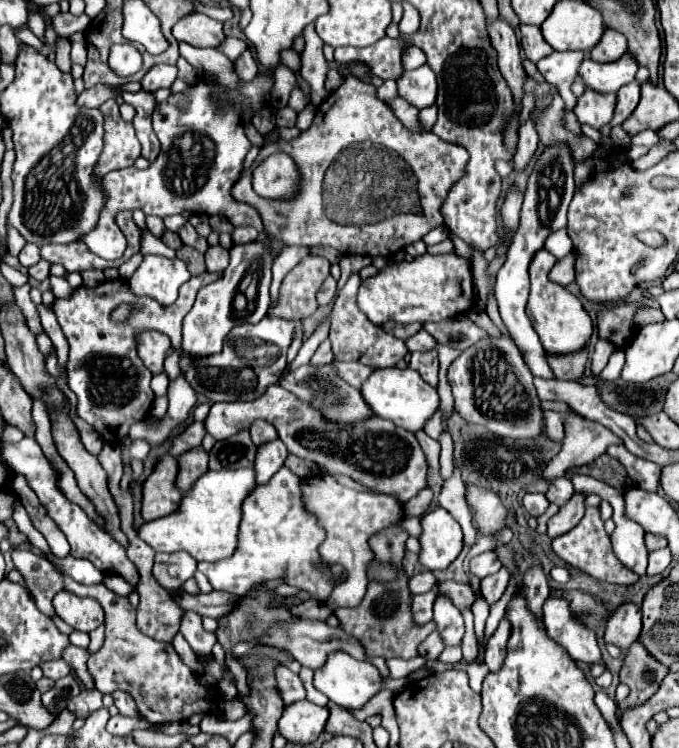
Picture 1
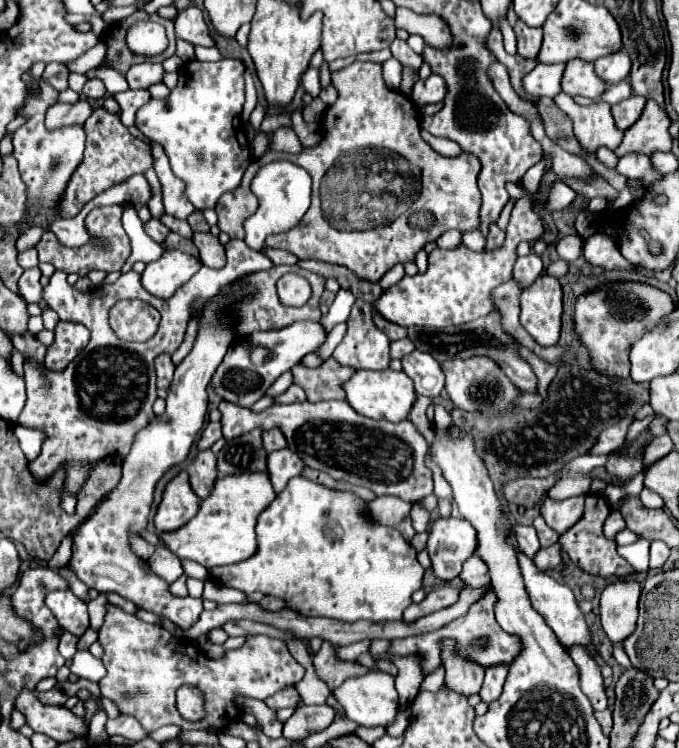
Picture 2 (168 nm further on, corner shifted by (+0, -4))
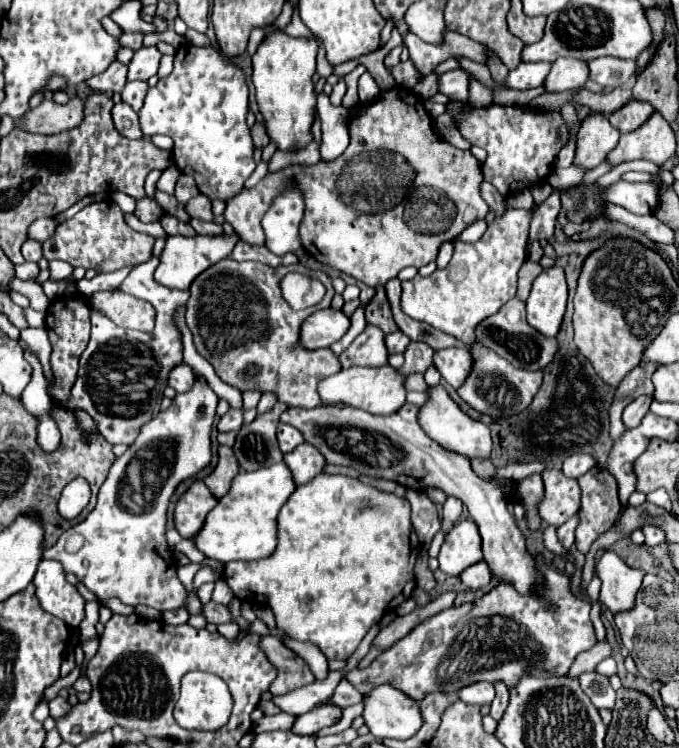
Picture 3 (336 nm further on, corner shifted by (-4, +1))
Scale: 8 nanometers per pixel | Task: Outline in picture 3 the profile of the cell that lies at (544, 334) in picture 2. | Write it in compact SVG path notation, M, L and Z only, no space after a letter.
M561 266L543 270L527 298L527 322L543 336L553 338L559 332L567 306L567 284Z

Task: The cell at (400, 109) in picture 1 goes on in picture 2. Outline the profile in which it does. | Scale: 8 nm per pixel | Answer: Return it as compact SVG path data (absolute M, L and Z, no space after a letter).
M421 129L421 137L423 137L427 143L431 143L431 147L433 147L435 151L439 151L441 155L453 157L453 155L459 155L459 153L461 153L461 147L459 147L457 143L449 141L449 139L443 139L443 137L433 137L431 133L427 133L427 131L423 131L423 129Z

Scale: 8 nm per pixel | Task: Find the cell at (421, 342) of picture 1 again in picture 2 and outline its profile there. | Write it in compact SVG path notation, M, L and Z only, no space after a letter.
M409 337L399 339L399 341L393 341L393 343L391 343L391 357L393 357L393 359L403 359L403 357L409 355L413 349L415 349L415 345L413 345L413 341L411 341Z

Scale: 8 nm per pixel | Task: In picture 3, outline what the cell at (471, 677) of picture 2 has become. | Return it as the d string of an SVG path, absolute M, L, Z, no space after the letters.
M477 682L475 686L467 686L467 690L459 690L459 698L471 706L485 706L493 702L495 686L487 686L487 682Z

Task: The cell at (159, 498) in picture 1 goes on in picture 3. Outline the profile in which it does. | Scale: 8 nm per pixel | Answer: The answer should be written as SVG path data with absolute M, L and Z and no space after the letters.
M195 480L175 506L177 532L183 538L195 538L195 534L203 528L209 510L215 506L217 498L209 492L209 488L201 480Z

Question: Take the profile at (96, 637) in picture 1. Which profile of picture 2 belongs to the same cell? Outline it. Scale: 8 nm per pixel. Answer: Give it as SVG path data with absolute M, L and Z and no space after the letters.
M99 595L97 599L89 601L89 619L91 619L91 629L93 631L99 631L101 625L103 625L103 617L105 617L105 603L107 599L103 595Z

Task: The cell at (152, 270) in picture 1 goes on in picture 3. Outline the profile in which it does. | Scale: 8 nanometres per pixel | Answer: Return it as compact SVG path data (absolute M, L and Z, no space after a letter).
M233 232L233 234L219 234L219 236L193 236L193 238L187 238L187 236L169 236L165 248L163 248L163 254L161 254L161 264L159 268L155 270L155 280L163 286L169 286L169 288L177 288L177 290L187 290L191 286L191 282L203 272L207 270L209 266L217 264L219 260L227 258L235 244L239 242L239 234Z

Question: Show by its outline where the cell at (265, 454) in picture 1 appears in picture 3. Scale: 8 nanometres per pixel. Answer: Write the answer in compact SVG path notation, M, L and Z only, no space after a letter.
M307 442L299 444L295 448L295 452L291 454L285 454L285 462L287 466L291 468L293 472L293 478L295 482L301 486L301 484L307 484L309 480L313 480L317 474L323 472L325 468L325 458L323 454L315 448L315 446L309 446Z

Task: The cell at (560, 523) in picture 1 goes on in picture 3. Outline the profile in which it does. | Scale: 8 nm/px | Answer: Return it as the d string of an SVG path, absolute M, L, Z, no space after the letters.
M547 468L543 472L545 482L545 500L539 506L541 518L559 528L563 522L571 518L571 514L579 512L581 506L581 488L577 480L567 478L561 470Z

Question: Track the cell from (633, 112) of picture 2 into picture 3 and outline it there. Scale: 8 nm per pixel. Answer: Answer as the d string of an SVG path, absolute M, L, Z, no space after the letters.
M631 100L629 104L625 104L621 110L617 110L617 112L613 112L611 116L609 116L609 122L619 130L619 132L633 132L633 130L637 130L639 126L643 126L649 118L651 118L651 114L653 114L655 110L651 108L651 106L647 106L647 102L635 102L635 100Z

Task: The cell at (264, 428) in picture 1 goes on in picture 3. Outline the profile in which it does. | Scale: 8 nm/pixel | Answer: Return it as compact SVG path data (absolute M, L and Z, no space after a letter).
M279 424L277 440L279 440L279 446L281 446L283 452L291 452L303 442L303 434L297 428L289 426L289 424Z

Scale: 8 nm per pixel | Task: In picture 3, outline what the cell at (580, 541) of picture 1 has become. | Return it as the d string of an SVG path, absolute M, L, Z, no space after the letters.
M591 468L587 474L583 474L579 478L579 486L581 486L581 492L583 492L583 498L581 498L581 522L577 526L577 534L575 534L575 546L581 554L587 554L591 544L603 534L607 532L615 520L617 520L617 514L621 510L621 502L619 502L619 488L617 488L617 480L615 476L605 470L605 468Z

